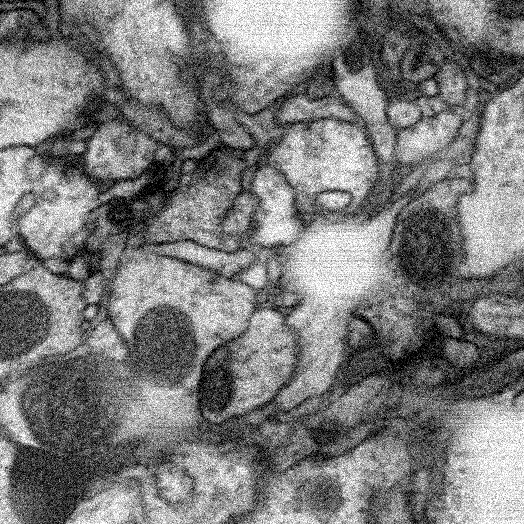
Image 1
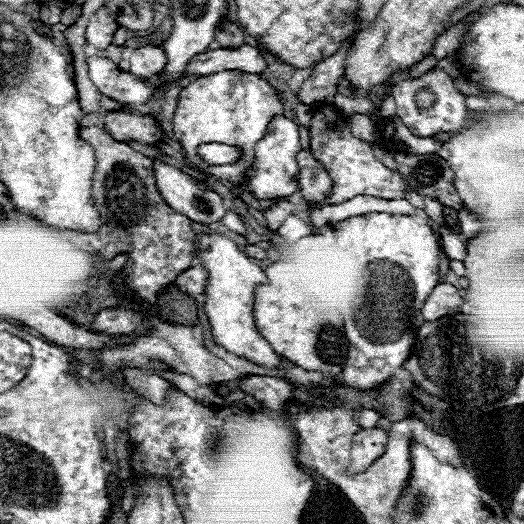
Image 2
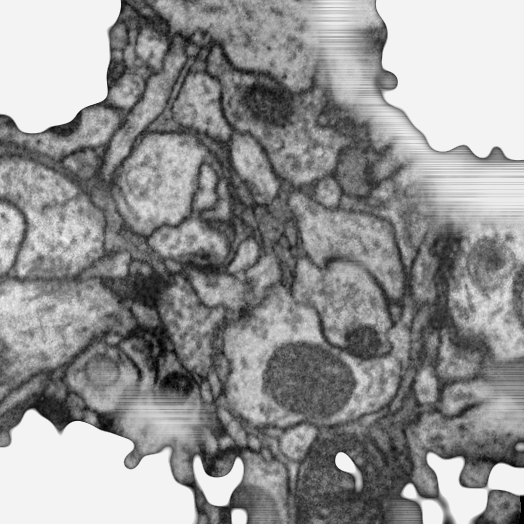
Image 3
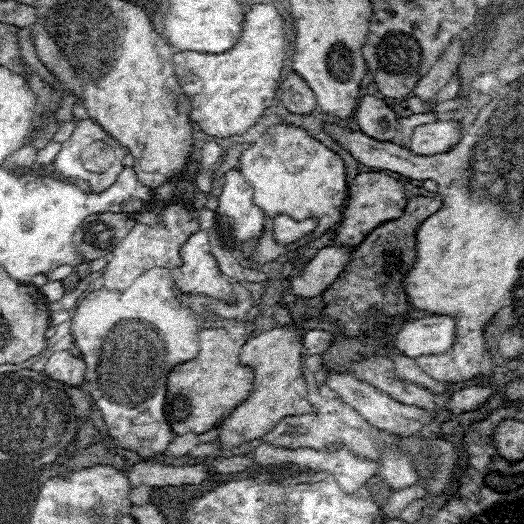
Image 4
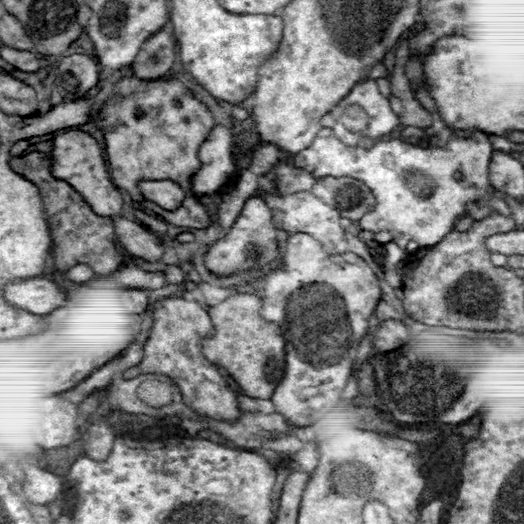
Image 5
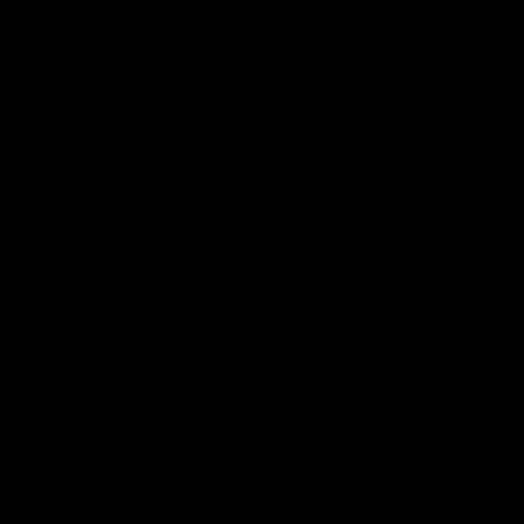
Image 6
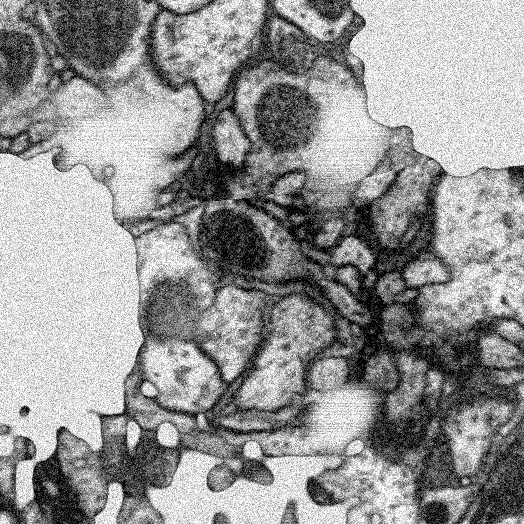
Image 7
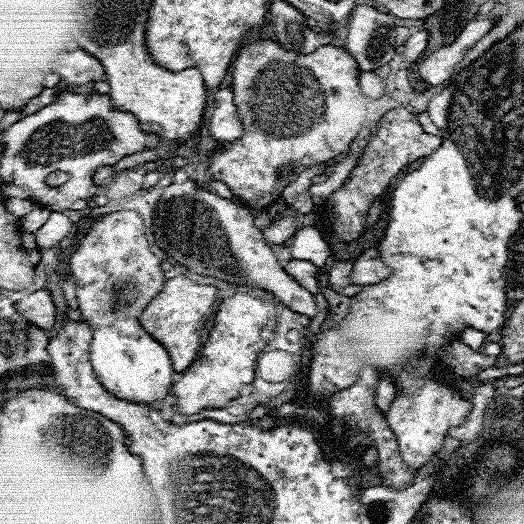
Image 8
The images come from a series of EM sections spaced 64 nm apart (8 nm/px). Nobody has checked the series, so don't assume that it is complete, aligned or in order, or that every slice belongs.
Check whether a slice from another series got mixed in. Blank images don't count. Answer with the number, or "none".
none

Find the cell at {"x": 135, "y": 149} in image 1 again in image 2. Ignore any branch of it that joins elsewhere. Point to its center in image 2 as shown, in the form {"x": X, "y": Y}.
{"x": 449, "y": 114}

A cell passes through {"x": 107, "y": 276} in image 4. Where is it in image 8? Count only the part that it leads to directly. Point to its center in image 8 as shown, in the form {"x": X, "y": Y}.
{"x": 130, "y": 183}

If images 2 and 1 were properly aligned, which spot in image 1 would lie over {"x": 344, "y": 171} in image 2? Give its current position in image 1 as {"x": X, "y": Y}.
{"x": 205, "y": 217}

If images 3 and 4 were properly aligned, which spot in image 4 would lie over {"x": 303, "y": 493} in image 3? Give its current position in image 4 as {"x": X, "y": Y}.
{"x": 19, "y": 379}

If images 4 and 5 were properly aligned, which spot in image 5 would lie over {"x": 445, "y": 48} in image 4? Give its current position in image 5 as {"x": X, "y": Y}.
{"x": 8, "y": 6}

